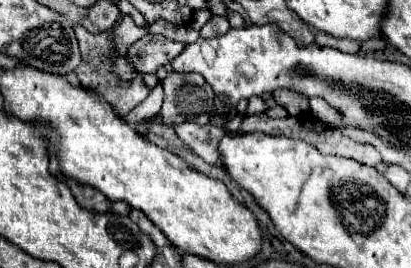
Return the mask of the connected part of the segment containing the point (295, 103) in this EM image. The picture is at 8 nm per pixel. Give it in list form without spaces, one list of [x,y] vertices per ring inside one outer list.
[[[282,89],[274,91],[272,95],[274,95],[276,103],[288,111],[288,115],[302,115],[302,113],[310,111],[308,97],[304,97],[304,95],[298,95],[294,91],[282,91]]]

